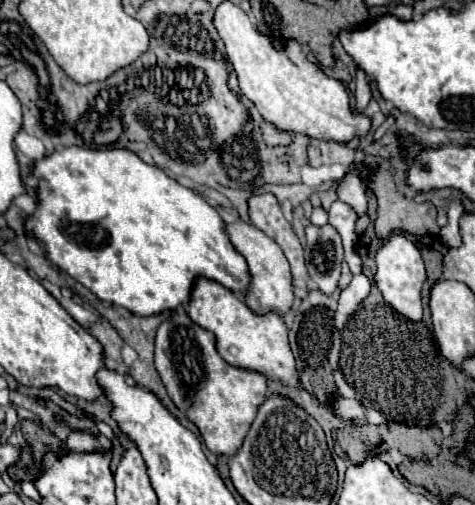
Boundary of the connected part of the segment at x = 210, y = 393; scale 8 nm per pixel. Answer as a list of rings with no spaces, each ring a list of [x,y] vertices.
[[[174,312],[170,320],[162,322],[156,334],[156,370],[166,386],[168,396],[176,404],[180,412],[188,416],[188,420],[200,430],[204,444],[210,452],[218,456],[234,456],[242,448],[242,440],[248,434],[258,408],[266,400],[266,378],[258,372],[248,372],[234,368],[222,360],[222,356],[216,352],[214,336],[194,324],[186,312]]]

